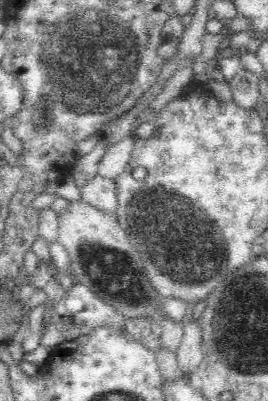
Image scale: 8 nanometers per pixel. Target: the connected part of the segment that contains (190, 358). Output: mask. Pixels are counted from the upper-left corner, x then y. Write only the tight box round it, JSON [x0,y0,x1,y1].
[177,316,202,374]

